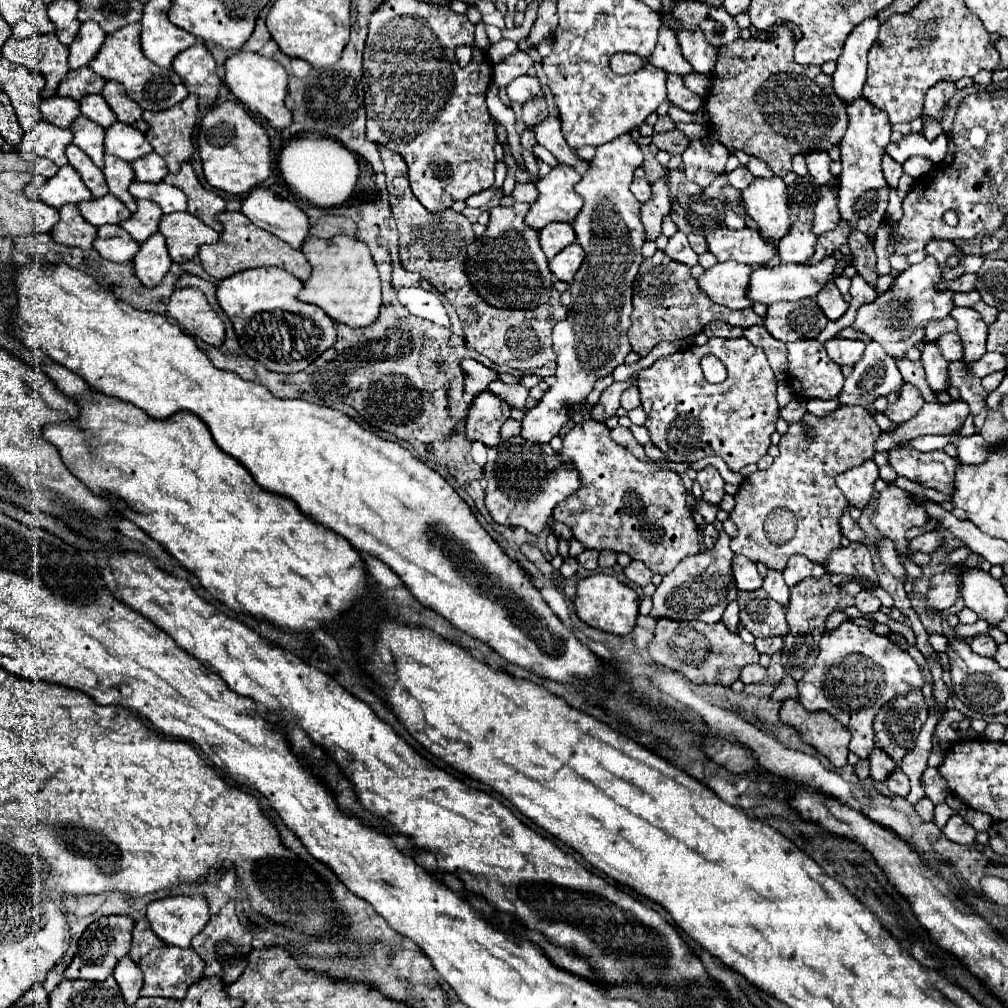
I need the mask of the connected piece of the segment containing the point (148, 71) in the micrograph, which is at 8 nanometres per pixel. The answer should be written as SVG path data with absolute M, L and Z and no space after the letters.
M131 23L123 29L107 35L105 43L101 47L101 53L97 53L95 59L91 61L91 69L107 81L121 83L125 87L125 91L129 93L129 97L141 109L165 111L165 109L181 103L189 93L187 93L181 77L173 69L163 69L143 55L139 37L141 37L141 25L139 23Z

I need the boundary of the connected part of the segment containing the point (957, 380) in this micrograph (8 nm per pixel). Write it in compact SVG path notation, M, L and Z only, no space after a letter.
M953 361L949 363L949 373L951 373L951 385L957 387L961 391L961 399L969 405L971 409L971 415L979 415L979 413L987 413L989 407L987 407L987 391L981 387L981 379L977 377L971 377L961 361Z

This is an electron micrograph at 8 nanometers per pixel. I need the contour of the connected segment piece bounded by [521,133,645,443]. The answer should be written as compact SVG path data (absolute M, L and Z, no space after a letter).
M631 135L617 137L605 145L597 147L597 155L591 161L591 169L583 175L583 179L575 185L575 193L583 197L583 209L573 221L573 229L577 233L577 241L585 251L585 261L577 271L571 283L571 305L569 313L563 321L553 327L553 349L557 353L557 371L555 383L545 391L543 399L527 411L525 419L521 421L521 435L533 443L549 443L555 435L559 435L561 427L569 421L569 405L585 403L587 395L593 391L597 379L607 377L613 373L617 365L625 363L625 357L631 353L631 345L627 341L627 331L631 327L631 295L633 295L633 279L639 271L643 261L641 245L645 241L643 225L639 221L639 207L641 203L629 191L633 181L633 171L643 163L643 153L631 139Z

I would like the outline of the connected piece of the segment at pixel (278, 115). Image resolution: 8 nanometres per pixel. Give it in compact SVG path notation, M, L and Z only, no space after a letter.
M239 51L231 55L225 61L225 83L231 89L231 93L243 101L243 105L251 111L255 119L265 121L269 127L283 131L293 123L291 111L285 107L285 97L287 97L287 73L283 65L279 65L273 59L267 59L257 53L247 53Z

